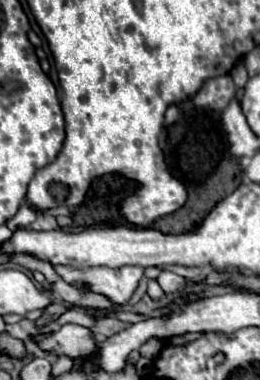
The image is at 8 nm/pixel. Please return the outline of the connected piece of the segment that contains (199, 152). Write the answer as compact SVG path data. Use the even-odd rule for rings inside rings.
M196 109L190 115L182 115L176 123L166 125L166 137L162 137L162 151L170 173L180 179L188 191L186 203L170 213L160 217L154 227L162 233L186 233L196 229L210 209L230 195L242 183L242 165L230 155L226 135L222 131L220 113L210 109Z

